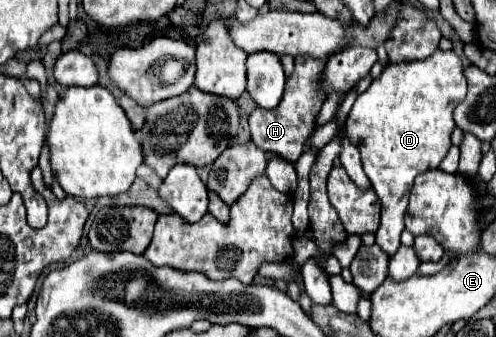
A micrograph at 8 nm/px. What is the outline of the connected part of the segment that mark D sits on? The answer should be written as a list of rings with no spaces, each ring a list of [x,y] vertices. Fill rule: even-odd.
[[[436,50],[432,56],[414,62],[398,62],[388,64],[380,78],[376,78],[366,92],[362,92],[348,118],[346,118],[346,134],[358,148],[362,156],[362,166],[366,176],[372,182],[380,202],[382,202],[382,222],[376,232],[376,244],[386,250],[386,254],[394,256],[400,248],[400,234],[404,230],[404,214],[406,214],[406,198],[410,196],[410,186],[414,178],[426,170],[438,168],[450,150],[450,134],[454,126],[454,106],[466,96],[466,78],[462,78],[462,62],[454,52]]]

